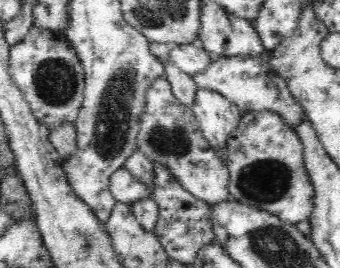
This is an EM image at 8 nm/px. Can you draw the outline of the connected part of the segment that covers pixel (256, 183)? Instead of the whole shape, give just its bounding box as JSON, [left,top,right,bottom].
[226,111,314,222]

